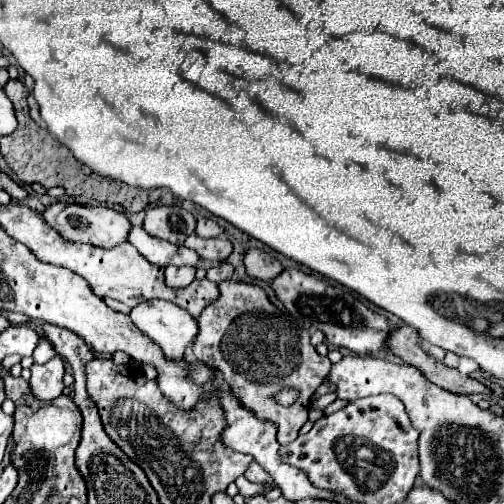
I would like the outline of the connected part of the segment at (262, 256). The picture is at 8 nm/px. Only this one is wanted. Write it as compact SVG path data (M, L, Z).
M250 248L246 252L244 266L246 266L248 276L258 278L258 280L266 280L266 282L270 282L270 278L276 278L282 272L280 262L274 256L270 256L258 248Z

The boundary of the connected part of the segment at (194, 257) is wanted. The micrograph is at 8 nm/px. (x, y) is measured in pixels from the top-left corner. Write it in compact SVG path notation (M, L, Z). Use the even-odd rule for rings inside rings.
M134 226L128 234L128 242L132 246L138 248L138 252L148 258L150 262L154 264L160 264L160 266L168 266L168 264L174 264L174 266L182 266L182 264L190 264L190 266L196 266L200 262L198 254L186 246L174 246L170 242L162 242L158 238L152 238L148 236L140 226Z

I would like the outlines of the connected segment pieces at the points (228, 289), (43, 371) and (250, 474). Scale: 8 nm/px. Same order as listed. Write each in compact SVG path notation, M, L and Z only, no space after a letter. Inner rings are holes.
M224 280L224 282L218 284L218 290L220 290L220 296L216 298L216 302L212 302L208 308L204 308L204 312L198 316L200 332L196 336L192 352L194 352L196 360L200 360L208 366L214 366L218 372L222 372L222 378L230 386L232 394L238 398L240 406L244 406L250 412L252 412L252 394L260 394L260 382L292 382L292 386L300 392L296 404L284 408L284 406L276 406L276 402L262 402L254 408L254 414L256 414L258 420L272 422L278 428L278 442L280 444L290 444L292 440L296 440L300 428L308 420L310 398L316 392L316 388L324 382L324 376L330 372L330 360L326 356L320 356L314 350L314 346L310 344L308 330L304 330L302 326L296 326L286 314L282 314L268 300L266 292L260 286L246 284L246 282L234 282L234 280ZM258 366L268 366L266 370L276 370L276 372L268 372L268 376L264 376L260 372L260 382L258 382Z
M54 356L50 362L46 364L34 364L30 368L32 376L30 376L30 390L34 394L34 398L42 400L42 402L50 402L54 398L58 398L64 390L64 364L60 356Z
M252 462L250 466L248 466L248 470L246 470L246 474L244 474L250 482L258 482L258 484L266 484L266 486L272 486L274 484L274 480L270 478L270 474L262 468L262 466L258 466L256 462Z

